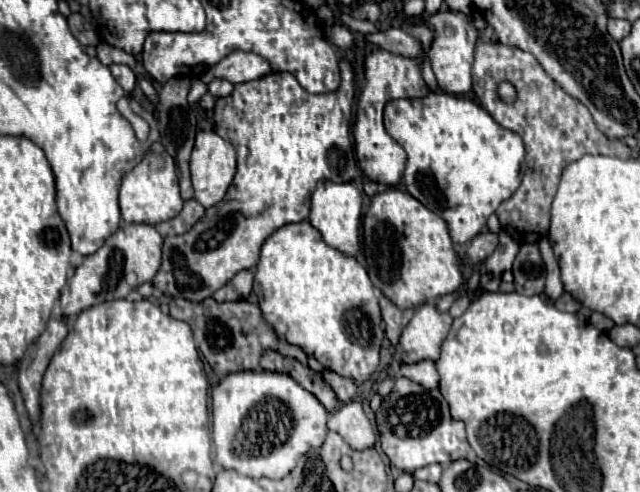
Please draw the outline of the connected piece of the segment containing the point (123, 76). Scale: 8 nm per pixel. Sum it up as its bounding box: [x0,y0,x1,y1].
[109,64,135,92]

